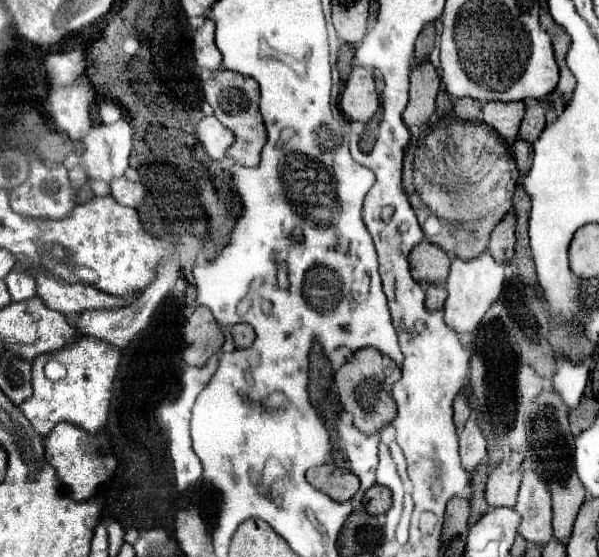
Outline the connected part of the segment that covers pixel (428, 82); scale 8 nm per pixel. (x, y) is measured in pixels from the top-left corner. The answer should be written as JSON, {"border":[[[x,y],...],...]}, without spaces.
{"border":[[[422,61],[410,71],[410,101],[404,109],[404,123],[408,127],[422,127],[434,115],[440,77],[430,61]]]}

